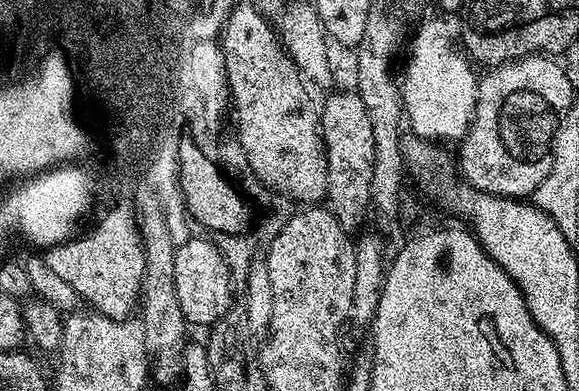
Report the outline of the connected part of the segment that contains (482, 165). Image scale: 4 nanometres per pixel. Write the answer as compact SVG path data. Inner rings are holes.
M477 88L471 123L458 143L458 148L460 148L458 167L461 176L469 185L482 190L483 193L494 194L496 197L529 198L535 194L545 179L536 177L536 169L532 169L532 165L520 165L520 177L512 177L512 169L508 169L502 155L504 148L502 148L501 141L495 132L491 131L493 126L493 98L494 94L491 92L483 92Z

